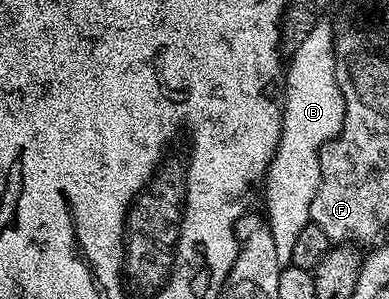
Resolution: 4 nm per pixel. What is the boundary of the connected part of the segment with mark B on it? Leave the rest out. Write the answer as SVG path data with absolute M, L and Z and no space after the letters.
M315 25L286 63L285 85L281 90L283 127L265 175L265 221L273 232L273 248L283 264L290 263L297 236L311 222L313 196L317 196L319 187L319 149L330 138L338 136L343 126L345 104L343 89L335 79L335 38L330 28L323 25Z

